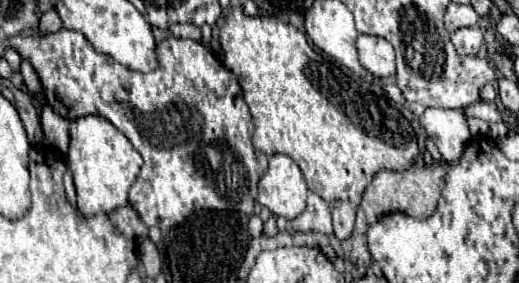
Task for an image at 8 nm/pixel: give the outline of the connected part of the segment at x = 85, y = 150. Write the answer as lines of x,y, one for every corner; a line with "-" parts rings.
83,116
73,120
69,126
69,136
71,140
66,160
75,180
77,208
91,218
95,214
107,214
113,208
125,206
127,192
143,166
143,158
133,144
101,116

